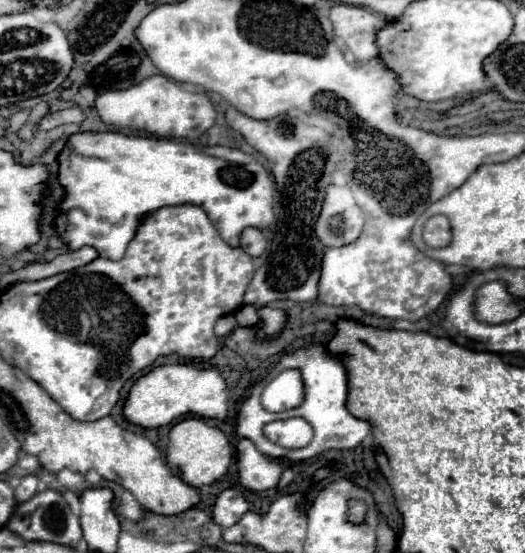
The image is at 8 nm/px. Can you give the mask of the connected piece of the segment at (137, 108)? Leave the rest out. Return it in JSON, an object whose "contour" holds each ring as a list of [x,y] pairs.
{"contour":[[[162,74],[146,78],[144,82],[126,90],[100,92],[96,98],[96,108],[106,124],[146,130],[162,138],[200,138],[216,120],[214,106],[204,94],[190,92],[180,82],[174,82]]]}

